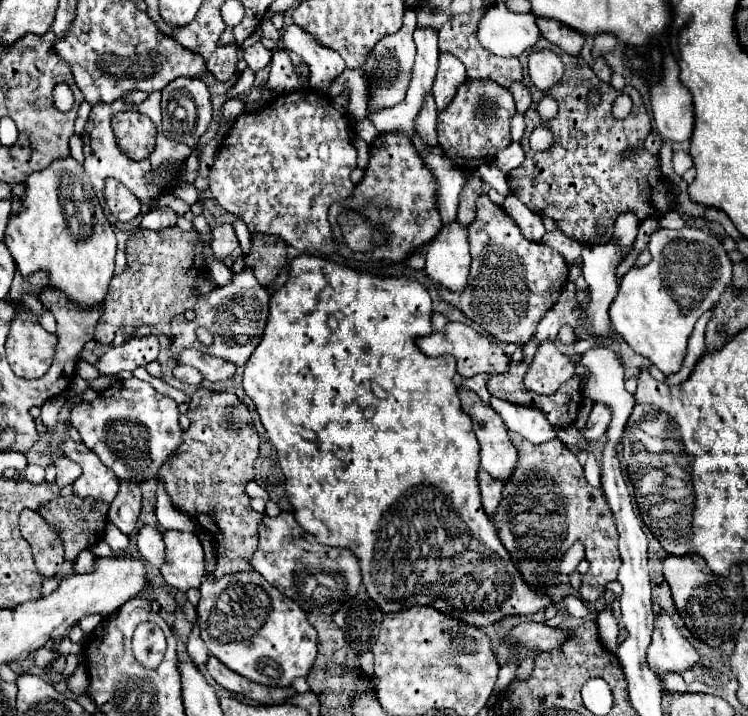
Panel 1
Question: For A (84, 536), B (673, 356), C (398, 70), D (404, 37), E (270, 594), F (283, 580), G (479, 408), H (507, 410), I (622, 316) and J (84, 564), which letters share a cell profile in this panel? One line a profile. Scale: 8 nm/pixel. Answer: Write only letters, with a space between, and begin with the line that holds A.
A
B I
C D
E
F
G
H
J

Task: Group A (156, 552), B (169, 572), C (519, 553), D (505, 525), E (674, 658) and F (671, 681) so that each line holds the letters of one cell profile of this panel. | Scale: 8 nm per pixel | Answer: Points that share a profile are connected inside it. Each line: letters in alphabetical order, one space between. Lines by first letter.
A
B
C D
E
F

